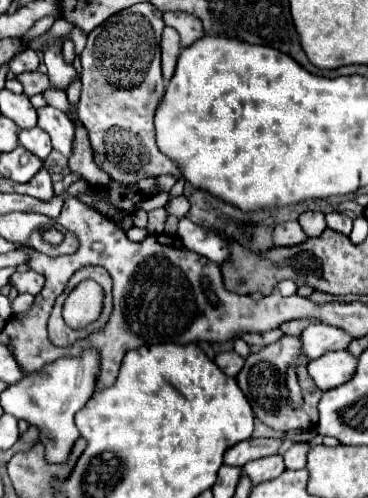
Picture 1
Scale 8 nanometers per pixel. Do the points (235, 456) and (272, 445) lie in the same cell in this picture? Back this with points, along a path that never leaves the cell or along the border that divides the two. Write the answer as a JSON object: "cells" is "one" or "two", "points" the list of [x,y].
{"cells":"one","points":[[235,452]]}

